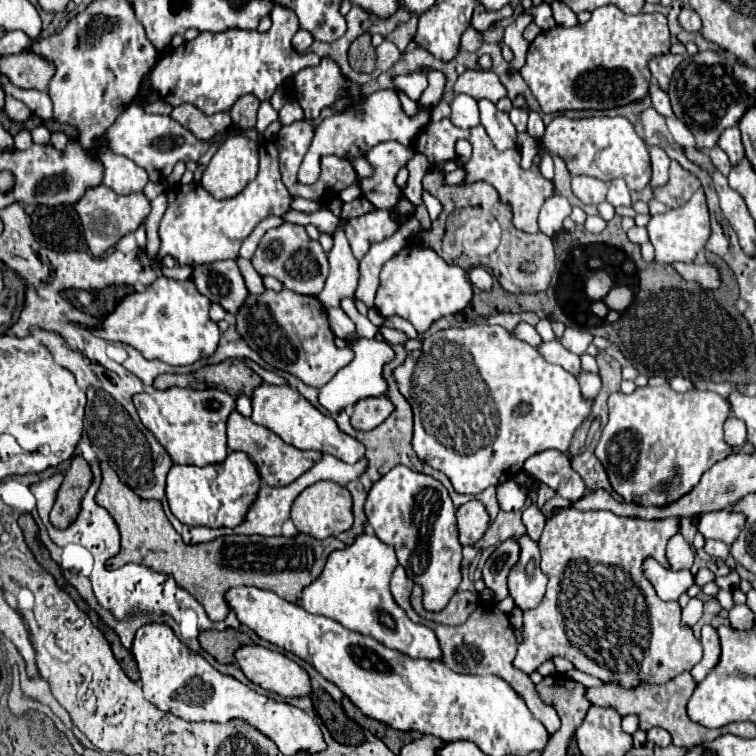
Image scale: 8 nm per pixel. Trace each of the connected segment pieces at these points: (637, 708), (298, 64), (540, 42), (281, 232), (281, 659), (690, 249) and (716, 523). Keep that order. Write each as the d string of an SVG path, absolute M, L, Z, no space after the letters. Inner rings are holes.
M683 672L683 674L675 676L673 680L669 680L667 684L639 684L637 688L631 688L631 690L625 690L619 684L603 684L599 688L587 688L585 696L595 706L617 710L619 716L629 716L629 714L637 716L639 718L639 730L643 730L643 732L649 730L649 728L659 726L659 728L665 728L671 734L675 746L693 748L699 742L713 740L713 738L717 738L717 736L721 736L725 732L725 728L723 730L721 728L719 730L711 730L711 728L705 728L701 724L693 724L687 718L685 706L687 706L687 700L691 698L695 686L697 684L691 678L691 674Z
M275 4L270 15L273 26L267 32L239 28L229 28L225 32L201 32L195 40L185 42L179 48L165 50L149 74L151 86L159 92L161 100L171 106L191 102L205 114L229 110L243 94L255 94L259 100L269 100L279 86L291 84L291 76L297 70L303 66L315 66L321 60L317 54L307 54L307 58L299 56L291 46L291 38L299 30L299 24L295 28L295 12Z
M601 6L591 14L591 20L581 26L555 26L547 32L541 32L529 46L521 76L529 84L533 96L539 100L543 112L583 108L607 110L647 96L647 86L651 80L647 62L657 54L669 52L669 46L669 28L663 14L625 14L617 6Z
M283 222L281 226L267 230L251 262L259 272L259 276L275 276L285 288L307 296L317 296L323 290L329 274L327 254L323 252L321 244L309 238L309 234L305 232L305 226L291 224L291 222Z
M241 646L235 650L235 660L243 674L261 688L279 696L307 696L311 692L309 674L291 658L263 646Z
M699 188L685 206L675 208L675 210L667 210L665 214L651 216L651 220L647 224L647 232L649 232L649 242L655 248L655 262L657 264L673 264L673 262L689 264L689 262L693 262L697 252L703 250L703 246L709 238L709 232L711 232L703 188Z
M719 510L719 512L703 514L701 522L697 524L697 530L705 538L721 540L725 544L733 544L743 526L745 526L745 516L733 514L727 510Z

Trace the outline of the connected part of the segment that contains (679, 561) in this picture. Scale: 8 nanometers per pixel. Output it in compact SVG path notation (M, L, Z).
M681 534L673 536L673 540L669 540L669 548L667 548L667 556L669 556L669 564L673 570L683 570L683 568L691 568L693 566L693 550L687 548L687 542L683 540Z

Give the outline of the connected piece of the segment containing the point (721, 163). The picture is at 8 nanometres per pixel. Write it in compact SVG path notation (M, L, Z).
M711 148L711 150L709 150L709 156L711 156L715 168L717 168L723 176L729 176L729 172L731 172L731 164L729 164L727 154L725 154L721 148Z

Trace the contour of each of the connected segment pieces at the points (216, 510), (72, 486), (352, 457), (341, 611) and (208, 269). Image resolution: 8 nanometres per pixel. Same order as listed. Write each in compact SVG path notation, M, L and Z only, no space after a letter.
M229 452L223 462L207 466L181 466L173 464L167 474L165 496L169 508L177 520L189 526L229 526L235 528L241 524L247 508L255 500L261 478L257 476L255 464L245 456L245 452Z
M73 456L51 510L51 524L55 528L67 528L73 522L73 516L77 516L79 512L81 496L85 494L89 482L91 482L89 464L81 456Z
M261 384L253 390L251 396L251 406L253 406L253 422L269 428L277 436L281 436L283 442L299 448L299 450L319 450L323 454L331 454L343 462L357 462L363 458L363 444L357 442L355 438L347 436L341 432L331 416L321 414L315 406L311 406L309 400L305 400L295 388L283 384L283 386L273 386L273 384Z
M361 532L355 536L351 546L333 550L319 578L303 588L297 604L311 614L321 614L341 622L345 628L367 634L387 648L405 652L411 658L439 660L441 650L435 632L427 626L411 622L389 592L389 578L397 566L395 550L381 542L375 534Z
M235 260L195 266L195 280L201 294L211 302L223 306L227 312L237 314L245 304L249 292Z

